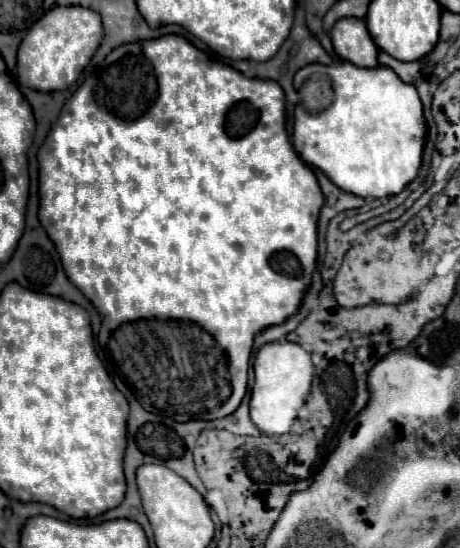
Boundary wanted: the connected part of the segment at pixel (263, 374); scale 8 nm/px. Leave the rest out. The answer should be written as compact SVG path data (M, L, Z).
M269 342L259 348L255 362L253 362L253 370L255 370L255 386L253 386L251 402L249 402L253 424L267 434L289 432L311 388L313 364L311 364L309 352L303 350L295 342L283 342L283 344Z

